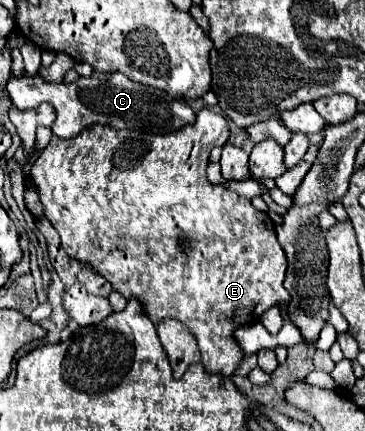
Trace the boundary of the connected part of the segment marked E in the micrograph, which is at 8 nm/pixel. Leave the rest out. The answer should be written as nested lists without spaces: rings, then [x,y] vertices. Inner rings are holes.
[[[203,108],[197,114],[197,122],[193,126],[181,128],[179,132],[171,132],[171,134],[145,134],[145,132],[135,132],[135,130],[117,130],[117,128],[109,128],[105,124],[93,124],[91,128],[85,128],[83,132],[79,132],[77,136],[73,136],[69,140],[53,134],[49,146],[41,152],[41,156],[31,166],[31,172],[29,172],[31,180],[37,186],[37,194],[39,194],[39,200],[43,204],[45,218],[53,224],[53,228],[61,236],[63,250],[71,258],[79,260],[81,264],[89,264],[93,270],[97,270],[113,286],[113,290],[119,292],[123,298],[127,298],[127,300],[137,298],[141,302],[145,314],[155,324],[159,324],[165,318],[181,320],[195,334],[195,338],[199,342],[201,362],[203,362],[205,370],[211,374],[221,374],[221,376],[231,376],[245,356],[241,346],[235,342],[233,332],[241,326],[257,322],[261,318],[261,314],[265,310],[273,308],[275,304],[283,304],[283,302],[291,300],[289,292],[283,288],[287,260],[285,260],[285,252],[283,252],[281,244],[277,242],[273,220],[265,212],[253,208],[249,198],[241,198],[239,194],[231,192],[223,184],[211,184],[205,176],[211,148],[223,146],[227,142],[227,138],[229,138],[227,118],[223,114],[211,110],[211,108]]]

